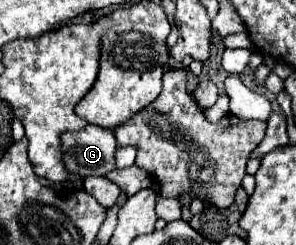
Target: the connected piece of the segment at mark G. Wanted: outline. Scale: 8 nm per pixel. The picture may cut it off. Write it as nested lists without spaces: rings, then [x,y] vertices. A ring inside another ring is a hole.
[[[87,124],[83,130],[61,134],[61,158],[69,172],[85,176],[103,176],[113,166],[117,140],[111,130]]]

